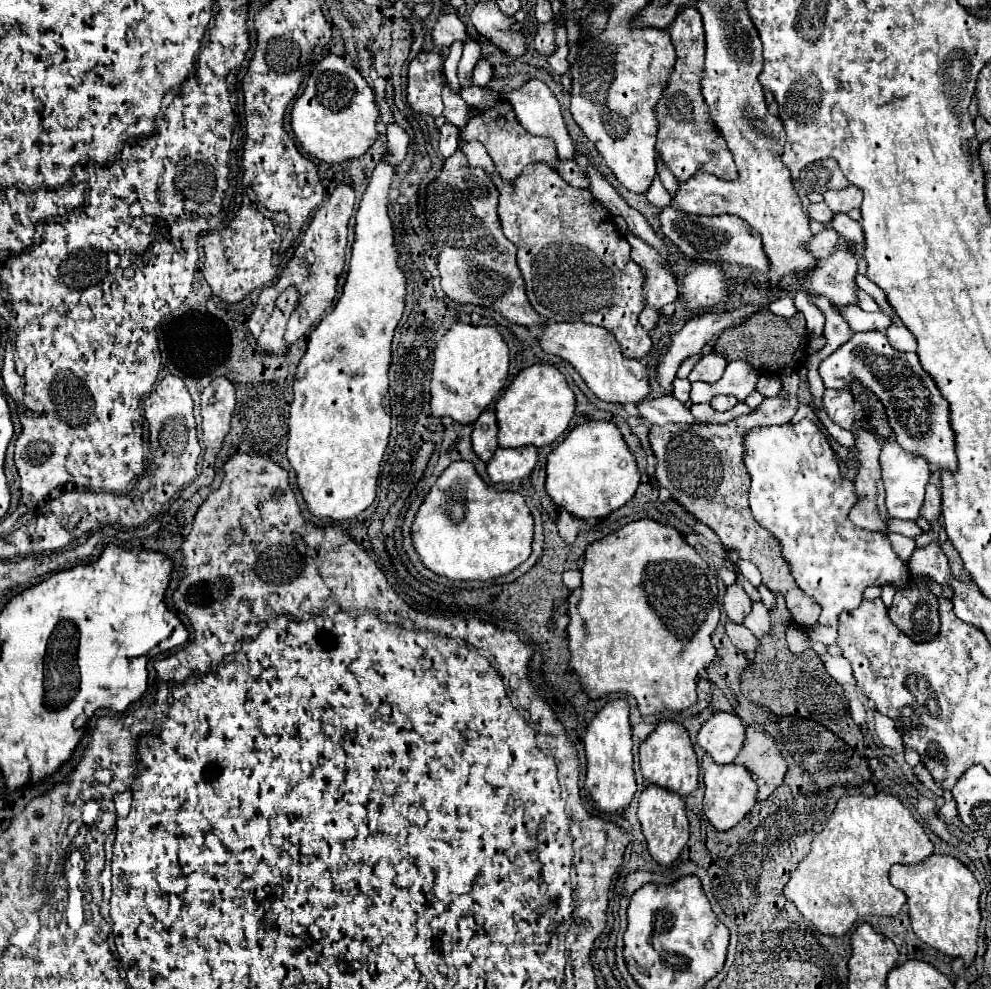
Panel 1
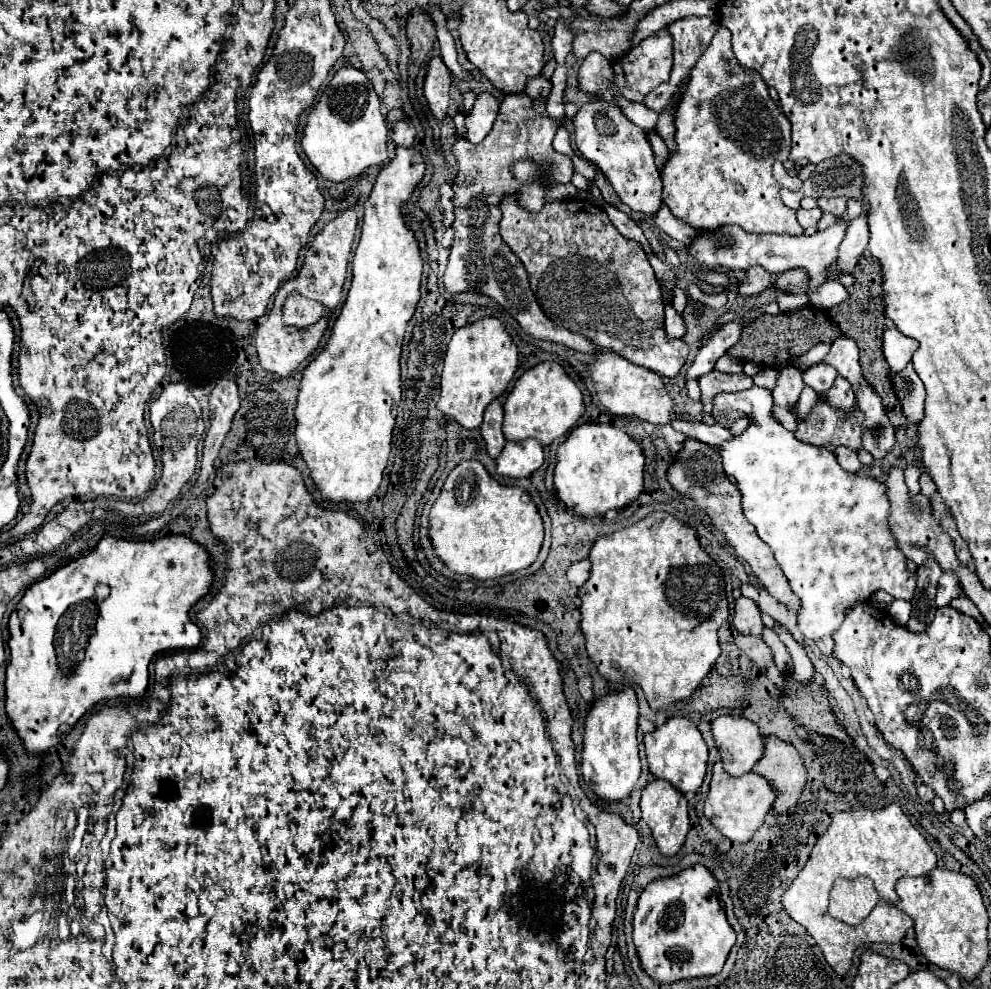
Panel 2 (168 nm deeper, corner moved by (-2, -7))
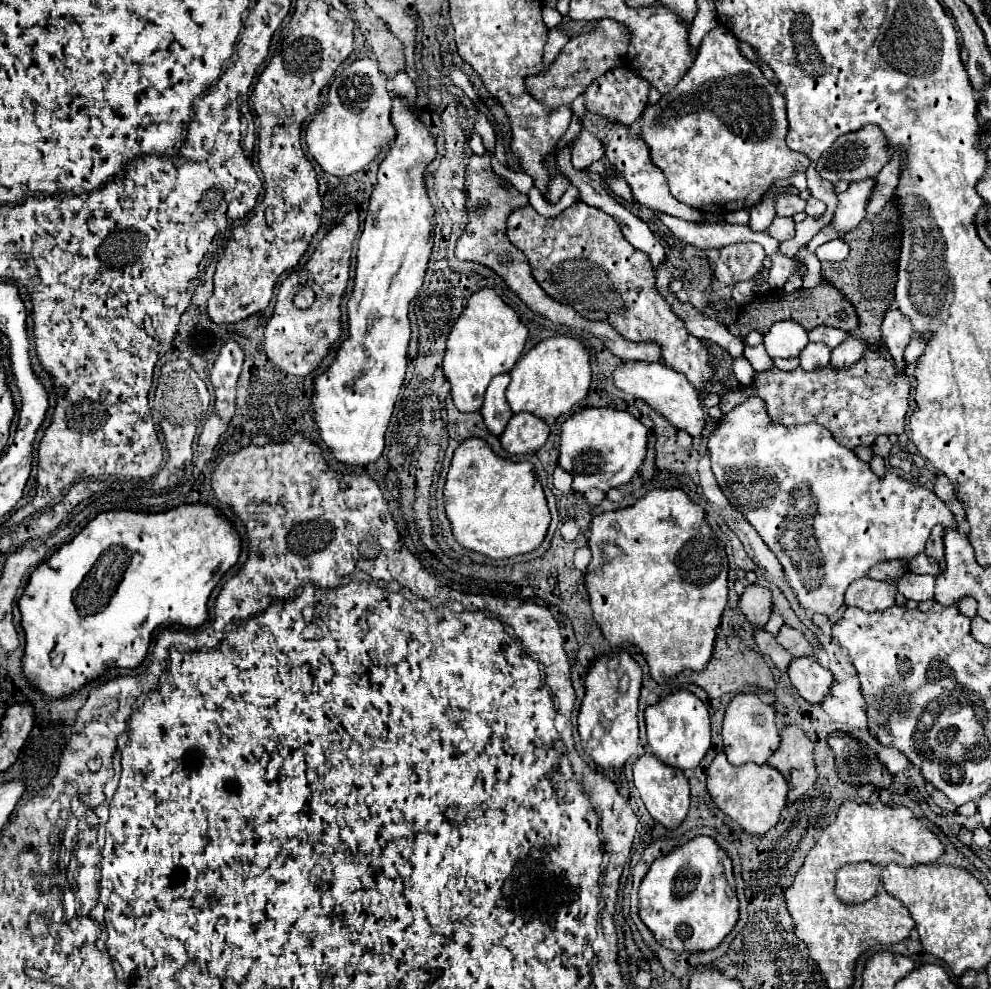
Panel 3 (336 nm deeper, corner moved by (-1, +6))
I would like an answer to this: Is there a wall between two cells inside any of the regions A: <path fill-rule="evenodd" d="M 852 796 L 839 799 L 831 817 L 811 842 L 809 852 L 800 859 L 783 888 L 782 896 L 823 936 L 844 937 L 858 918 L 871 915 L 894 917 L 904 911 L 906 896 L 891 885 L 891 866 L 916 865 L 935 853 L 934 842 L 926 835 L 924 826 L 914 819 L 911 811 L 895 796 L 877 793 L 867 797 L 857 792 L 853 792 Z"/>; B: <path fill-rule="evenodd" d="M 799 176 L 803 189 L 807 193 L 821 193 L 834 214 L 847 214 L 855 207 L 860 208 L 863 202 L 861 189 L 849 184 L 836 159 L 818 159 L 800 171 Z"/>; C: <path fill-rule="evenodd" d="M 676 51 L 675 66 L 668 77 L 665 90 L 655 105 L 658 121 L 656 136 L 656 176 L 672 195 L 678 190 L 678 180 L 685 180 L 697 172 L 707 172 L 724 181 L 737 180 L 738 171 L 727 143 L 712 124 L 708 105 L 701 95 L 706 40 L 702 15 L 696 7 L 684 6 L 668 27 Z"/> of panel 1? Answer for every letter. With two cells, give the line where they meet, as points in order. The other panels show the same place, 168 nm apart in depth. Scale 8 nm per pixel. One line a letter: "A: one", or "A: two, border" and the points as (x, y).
A: one
B: two, border (850, 184), (842, 188), (827, 189), (821, 193)
C: two, border (658, 156), (667, 167), (678, 179)

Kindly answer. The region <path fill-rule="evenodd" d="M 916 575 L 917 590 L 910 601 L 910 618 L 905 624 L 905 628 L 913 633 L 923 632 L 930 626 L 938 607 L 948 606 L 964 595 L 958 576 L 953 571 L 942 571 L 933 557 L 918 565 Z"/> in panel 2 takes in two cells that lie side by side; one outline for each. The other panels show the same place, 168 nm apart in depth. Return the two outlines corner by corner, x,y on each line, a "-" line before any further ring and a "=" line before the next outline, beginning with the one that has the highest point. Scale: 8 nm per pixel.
928,557
926,562
918,565
917,590
910,601
910,618
905,624
909,632
923,632
934,621
938,608
935,604
936,590
941,574
941,565
933,557
=
942,571
938,580
935,604
941,608
950,605
956,598
962,598
963,591
958,576
953,571

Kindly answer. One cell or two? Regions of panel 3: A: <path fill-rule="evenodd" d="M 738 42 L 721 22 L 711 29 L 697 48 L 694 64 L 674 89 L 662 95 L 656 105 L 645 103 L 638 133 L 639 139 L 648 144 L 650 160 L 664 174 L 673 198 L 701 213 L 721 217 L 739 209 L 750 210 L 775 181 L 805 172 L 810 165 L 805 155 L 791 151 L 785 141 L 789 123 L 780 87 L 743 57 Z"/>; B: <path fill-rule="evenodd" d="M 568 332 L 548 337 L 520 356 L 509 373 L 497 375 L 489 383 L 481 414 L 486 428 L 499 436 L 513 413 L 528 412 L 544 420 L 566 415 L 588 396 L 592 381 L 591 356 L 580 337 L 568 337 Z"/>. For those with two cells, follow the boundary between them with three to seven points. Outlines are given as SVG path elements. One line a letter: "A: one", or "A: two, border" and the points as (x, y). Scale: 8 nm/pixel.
A: one
B: two, border (509, 373), (509, 383), (505, 391), (505, 397), (513, 412)

